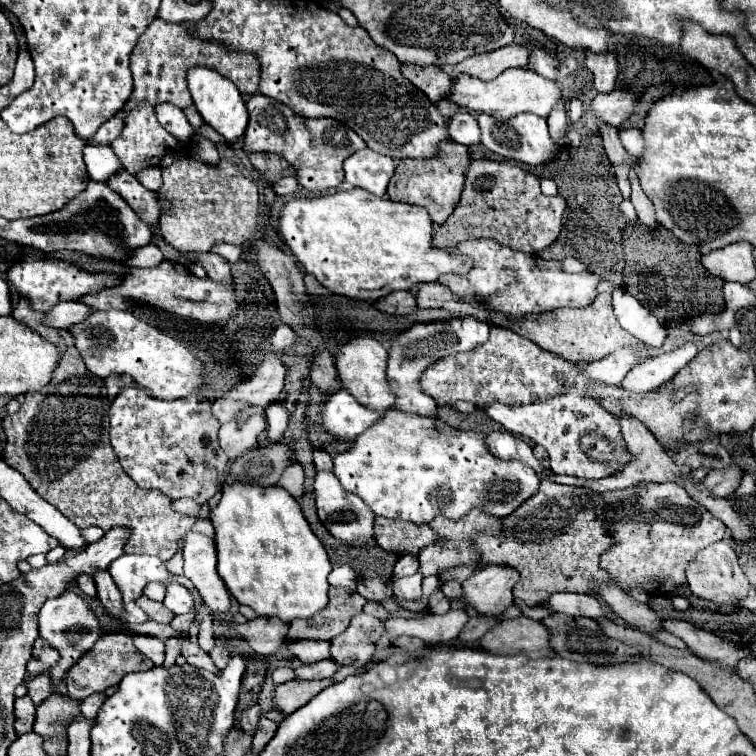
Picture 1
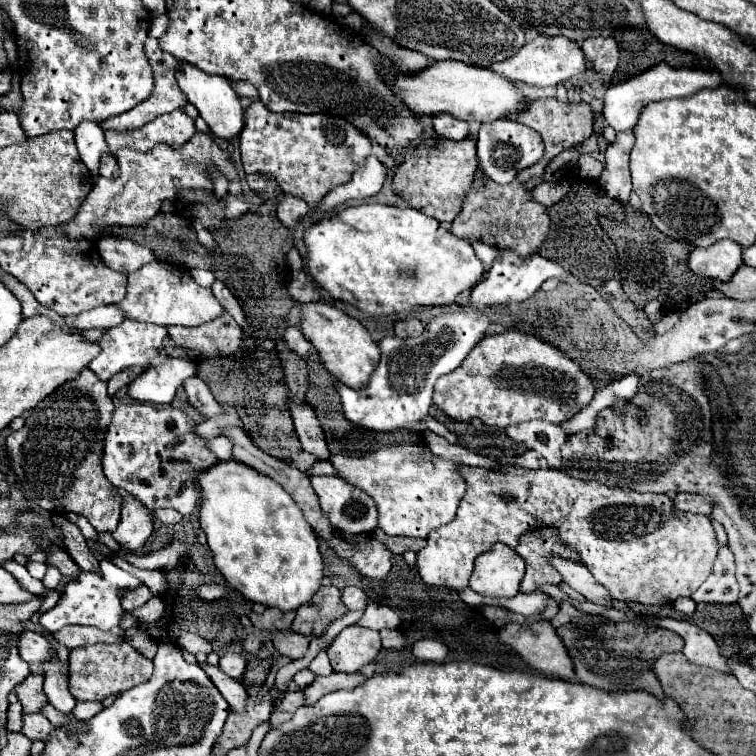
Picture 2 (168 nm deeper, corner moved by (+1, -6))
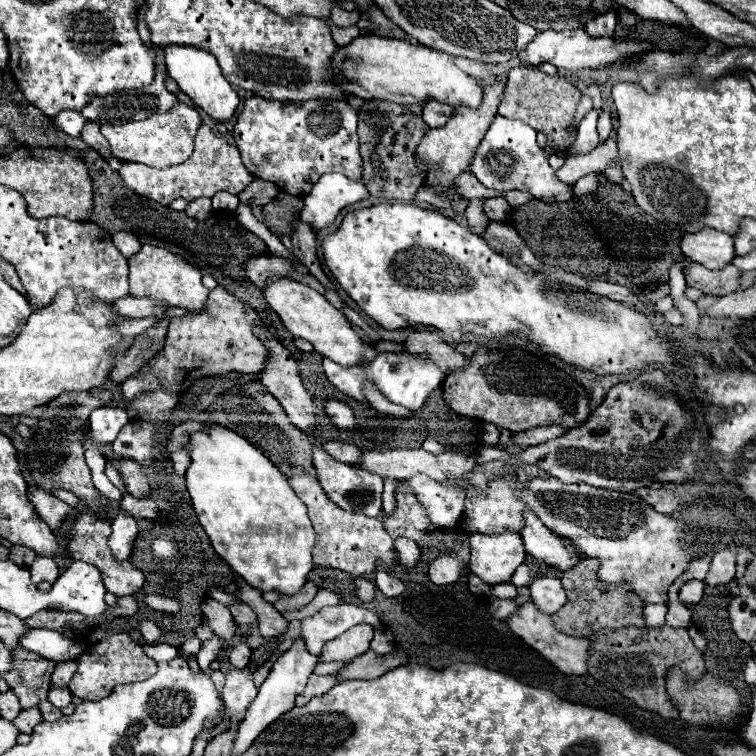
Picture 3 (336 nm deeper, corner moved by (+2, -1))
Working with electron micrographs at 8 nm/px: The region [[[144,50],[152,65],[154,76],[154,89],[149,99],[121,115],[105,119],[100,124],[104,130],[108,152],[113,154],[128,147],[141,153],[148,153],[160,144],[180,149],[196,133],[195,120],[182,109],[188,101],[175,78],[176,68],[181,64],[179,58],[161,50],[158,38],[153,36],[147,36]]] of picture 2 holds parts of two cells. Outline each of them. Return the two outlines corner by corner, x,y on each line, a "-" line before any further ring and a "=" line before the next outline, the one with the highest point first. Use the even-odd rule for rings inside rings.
147,36
144,50
153,69
153,92
151,92
149,99
139,103
135,108
102,121
100,127
102,127
103,130
111,129
118,130
118,132
129,132
132,129
140,129
140,127
143,127
143,125
146,125
149,121
153,121
155,117
170,113
170,111
175,111
175,109
182,109
187,104
188,101
181,92
177,79
175,78
176,68
181,64
179,58
161,50
158,38
153,36
=
175,109
155,117
140,129
132,129
129,132
106,129
104,136
110,153
114,154
117,150
128,147
148,153
160,144
180,149
196,133
195,129
195,120
183,109

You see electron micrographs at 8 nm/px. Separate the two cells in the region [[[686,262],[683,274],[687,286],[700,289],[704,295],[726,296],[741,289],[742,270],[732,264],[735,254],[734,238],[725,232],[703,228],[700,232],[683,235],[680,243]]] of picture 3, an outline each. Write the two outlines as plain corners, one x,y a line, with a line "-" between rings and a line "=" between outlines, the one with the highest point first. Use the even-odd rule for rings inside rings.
708,227
683,235
680,247
686,262
695,262
710,270
722,270
737,256
734,238
=
688,262
683,269
687,286
700,289
704,295
717,297
740,290
742,272
732,263
722,270
710,270
701,264

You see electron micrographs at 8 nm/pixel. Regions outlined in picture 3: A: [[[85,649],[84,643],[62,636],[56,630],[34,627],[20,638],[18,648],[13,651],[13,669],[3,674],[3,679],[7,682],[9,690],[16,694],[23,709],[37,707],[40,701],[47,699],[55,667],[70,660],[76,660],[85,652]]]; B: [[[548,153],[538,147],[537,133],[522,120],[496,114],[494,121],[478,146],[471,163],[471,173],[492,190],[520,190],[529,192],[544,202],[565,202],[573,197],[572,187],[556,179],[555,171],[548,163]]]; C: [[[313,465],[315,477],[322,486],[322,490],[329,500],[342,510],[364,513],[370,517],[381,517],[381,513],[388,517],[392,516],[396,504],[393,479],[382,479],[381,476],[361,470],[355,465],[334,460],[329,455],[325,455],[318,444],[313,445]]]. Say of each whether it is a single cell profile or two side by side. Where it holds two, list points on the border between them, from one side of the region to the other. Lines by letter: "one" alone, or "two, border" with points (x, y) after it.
A: two, border (19, 646), (21, 645), (35, 652), (55, 666)
B: one
C: two, border (383, 479), (380, 497), (382, 512)

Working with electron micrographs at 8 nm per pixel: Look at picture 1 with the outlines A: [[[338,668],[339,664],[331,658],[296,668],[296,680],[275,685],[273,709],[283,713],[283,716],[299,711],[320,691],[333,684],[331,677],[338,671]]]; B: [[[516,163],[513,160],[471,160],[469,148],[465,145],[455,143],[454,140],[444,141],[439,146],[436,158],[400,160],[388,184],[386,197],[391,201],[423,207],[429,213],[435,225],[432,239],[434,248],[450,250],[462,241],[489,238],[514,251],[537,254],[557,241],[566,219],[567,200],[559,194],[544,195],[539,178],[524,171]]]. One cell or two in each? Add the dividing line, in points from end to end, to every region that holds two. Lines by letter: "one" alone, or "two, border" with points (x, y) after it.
A: two, border (330, 678), (313, 680), (296, 680)
B: two, border (470, 159), (465, 169), (463, 187), (458, 202), (447, 219), (435, 226)

